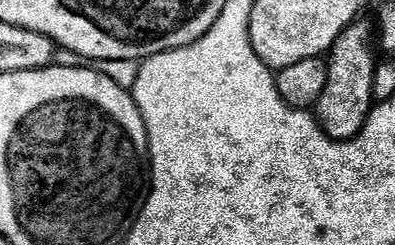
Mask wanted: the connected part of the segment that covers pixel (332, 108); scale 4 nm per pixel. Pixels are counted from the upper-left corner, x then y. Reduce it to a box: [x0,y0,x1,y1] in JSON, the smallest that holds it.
[314,25,376,141]

